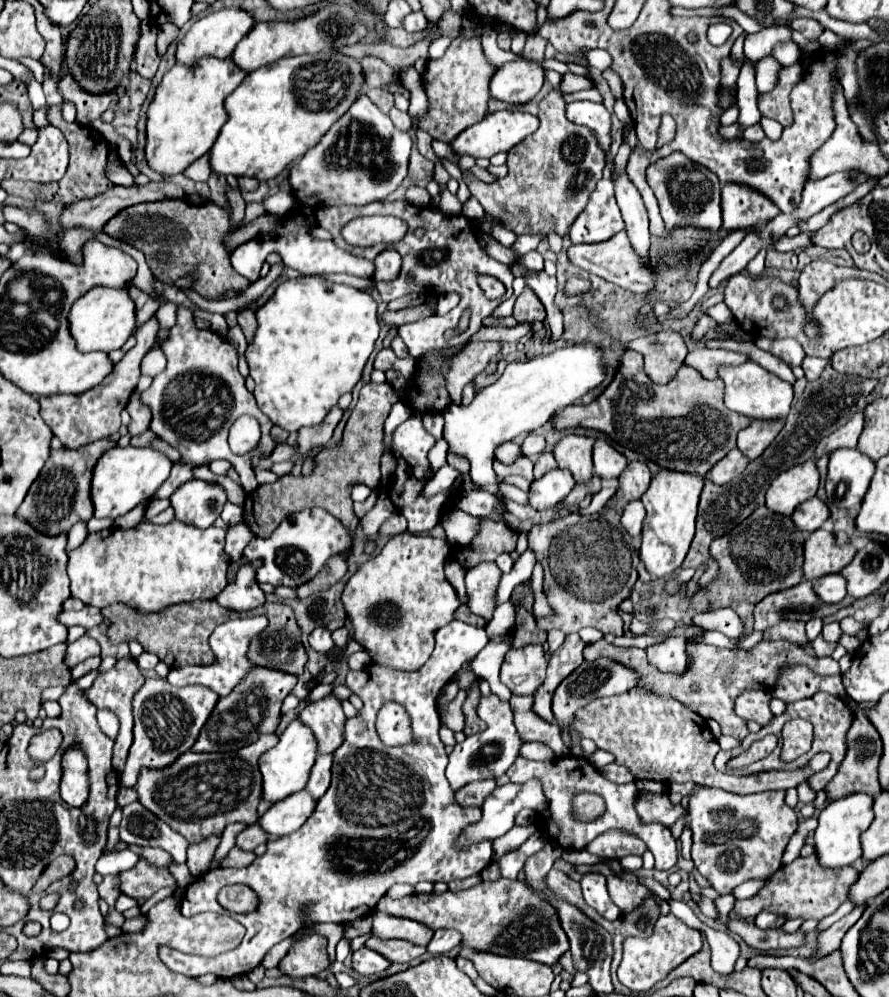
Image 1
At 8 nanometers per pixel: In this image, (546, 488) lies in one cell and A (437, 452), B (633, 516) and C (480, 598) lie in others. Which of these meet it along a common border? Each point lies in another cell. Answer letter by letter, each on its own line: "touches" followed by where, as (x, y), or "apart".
A: apart
B: apart
C: apart

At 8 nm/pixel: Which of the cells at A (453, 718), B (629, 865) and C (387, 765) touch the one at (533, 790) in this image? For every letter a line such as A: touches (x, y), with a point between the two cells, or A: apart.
A: apart
B: apart
C: touches (462, 830)

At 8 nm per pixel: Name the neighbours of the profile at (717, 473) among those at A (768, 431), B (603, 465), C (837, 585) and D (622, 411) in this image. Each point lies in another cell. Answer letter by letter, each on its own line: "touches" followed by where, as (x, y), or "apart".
A: touches (743, 453)
B: apart
C: apart
D: touches (720, 460)

